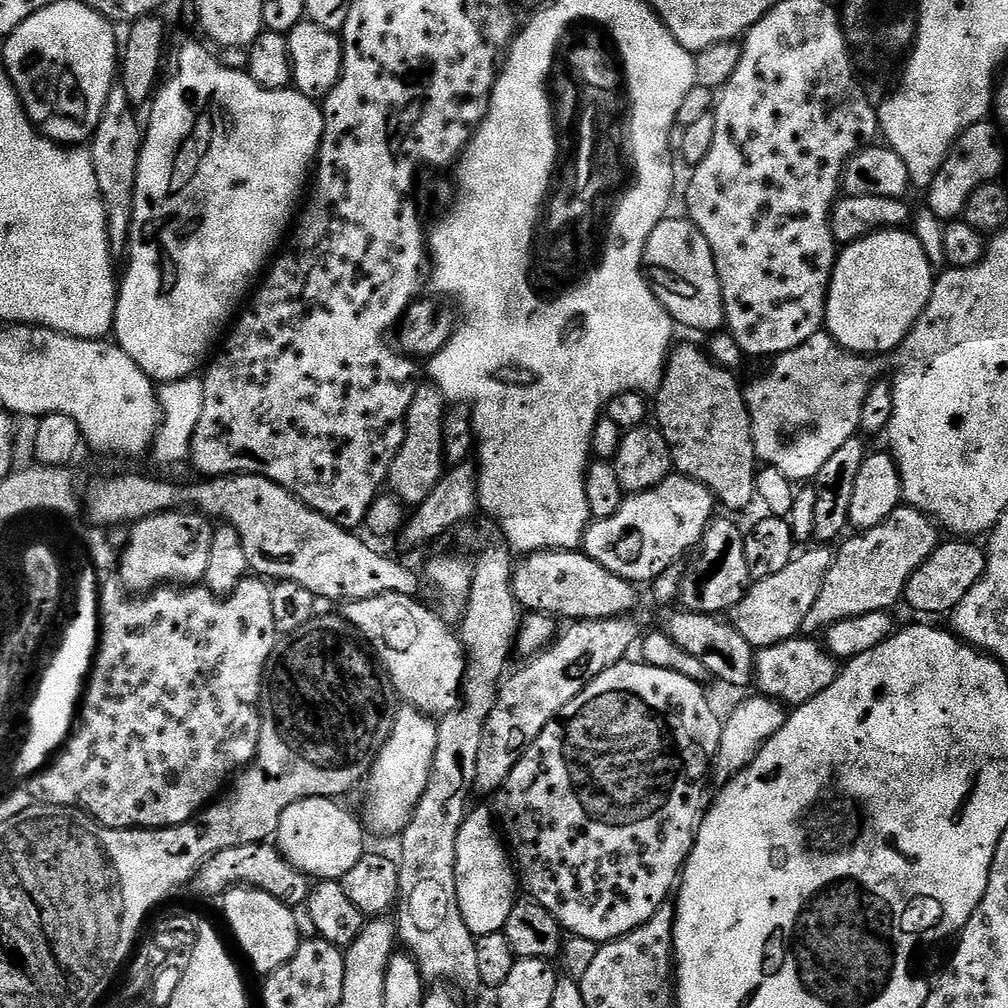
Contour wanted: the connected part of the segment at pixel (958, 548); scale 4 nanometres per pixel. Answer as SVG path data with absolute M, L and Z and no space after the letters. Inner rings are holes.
M948 538L937 544L930 558L910 574L910 582L904 587L903 603L908 603L916 612L929 612L932 616L952 613L984 576L988 558L985 549L976 544L979 543L968 538Z

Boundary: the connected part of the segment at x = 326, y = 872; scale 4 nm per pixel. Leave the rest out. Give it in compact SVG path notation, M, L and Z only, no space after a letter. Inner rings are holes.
M331 797L300 799L291 803L279 819L274 837L277 848L296 869L311 879L341 881L367 851L363 823L338 804L341 803Z

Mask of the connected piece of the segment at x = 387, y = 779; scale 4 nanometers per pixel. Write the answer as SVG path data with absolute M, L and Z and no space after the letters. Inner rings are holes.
M411 706L401 707L397 711L396 724L390 738L386 746L382 746L371 772L366 777L368 789L364 792L362 820L369 829L372 827L374 831L393 838L403 833L430 782L437 746L438 724L433 717L425 716Z

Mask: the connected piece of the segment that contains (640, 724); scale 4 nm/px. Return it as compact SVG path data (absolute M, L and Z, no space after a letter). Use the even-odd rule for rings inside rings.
M621 662L610 666L570 706L566 706L555 720L552 720L538 734L534 746L522 754L522 762L510 770L510 778L502 785L499 792L495 793L494 816L506 837L507 847L514 857L515 867L518 869L518 880L531 899L536 900L550 914L556 916L557 922L565 933L581 936L584 940L593 940L593 945L599 946L609 940L617 940L634 930L638 930L664 904L669 903L674 889L684 871L684 863L696 841L696 829L699 828L702 813L706 808L704 800L704 779L709 779L714 768L716 751L720 745L721 717L716 717L708 696L704 693L705 685L698 680L691 680L674 670L662 670L643 662L628 664Z

